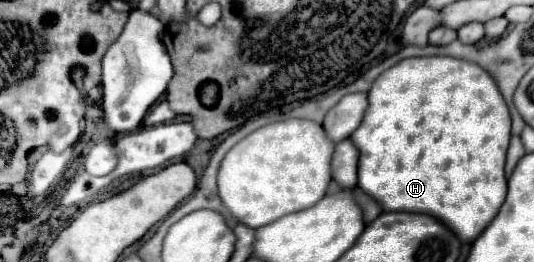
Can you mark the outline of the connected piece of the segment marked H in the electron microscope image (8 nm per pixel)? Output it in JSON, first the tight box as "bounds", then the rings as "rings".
{"bounds":[349,57,511,243],"rings":[[[413,57],[413,59],[403,59],[391,69],[383,71],[371,85],[369,89],[369,107],[365,111],[365,119],[361,121],[361,127],[353,131],[349,139],[353,139],[355,147],[359,149],[359,167],[357,167],[357,187],[367,193],[371,199],[375,199],[383,211],[407,211],[407,213],[423,213],[431,215],[437,221],[441,221],[461,243],[473,243],[483,229],[491,223],[491,219],[497,215],[499,207],[505,201],[507,195],[507,179],[505,179],[505,151],[509,147],[509,137],[511,137],[511,117],[509,109],[495,85],[495,81],[485,73],[479,65],[463,61],[463,59],[453,59],[453,57]]]}

